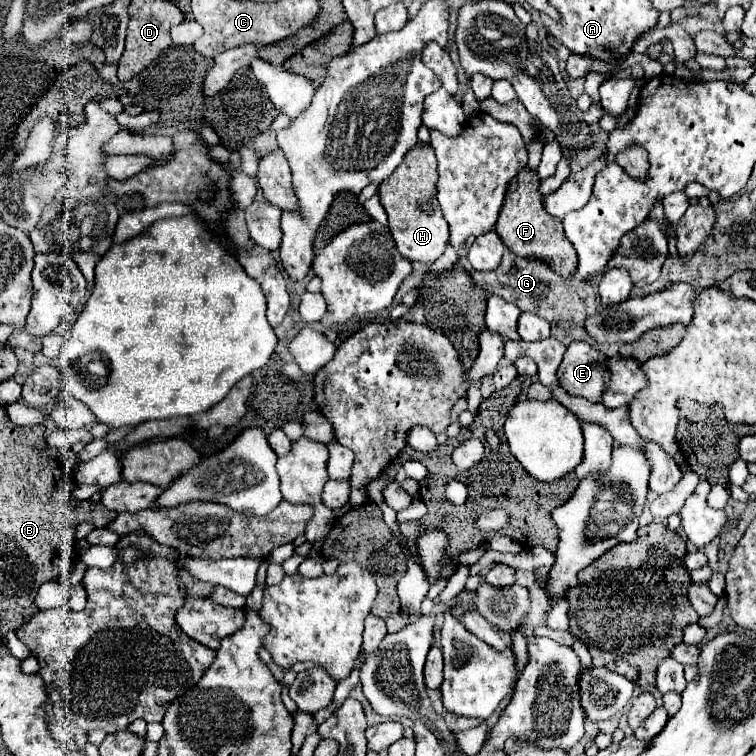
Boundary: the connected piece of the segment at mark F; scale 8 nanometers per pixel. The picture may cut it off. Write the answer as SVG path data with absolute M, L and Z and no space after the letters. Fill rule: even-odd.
M530 168L520 170L512 178L512 182L508 184L508 190L506 190L500 218L496 222L496 234L518 256L538 258L538 260L550 264L550 268L554 272L558 272L560 276L572 276L578 266L576 250L574 250L572 242L564 236L562 220L548 216L548 212L544 210L544 206L542 206L544 196L538 192L538 184L540 184L540 178L538 178L536 170L530 170Z

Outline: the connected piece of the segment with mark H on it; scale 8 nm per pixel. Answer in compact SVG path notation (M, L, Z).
M416 144L406 154L398 170L392 172L392 176L386 178L378 188L380 202L388 214L390 232L398 246L398 252L408 260L420 260L426 264L436 262L448 246L448 222L444 220L440 204L436 200L436 168L438 162L432 146Z

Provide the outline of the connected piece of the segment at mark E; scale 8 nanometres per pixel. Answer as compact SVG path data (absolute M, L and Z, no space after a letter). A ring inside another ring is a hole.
M572 342L558 370L560 386L574 396L582 396L592 402L600 402L604 382L608 374L604 372L606 356L586 342Z

